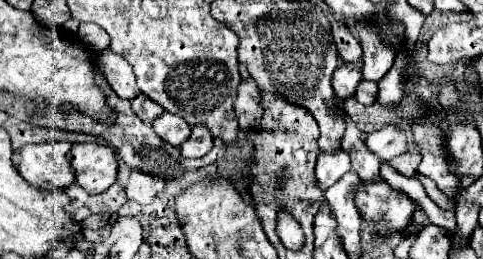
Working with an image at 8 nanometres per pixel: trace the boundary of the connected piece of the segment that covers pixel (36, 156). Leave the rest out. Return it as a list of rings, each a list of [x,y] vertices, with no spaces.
[[[71,143],[25,145],[19,153],[19,175],[37,189],[67,189],[75,183],[75,171],[67,161]]]

